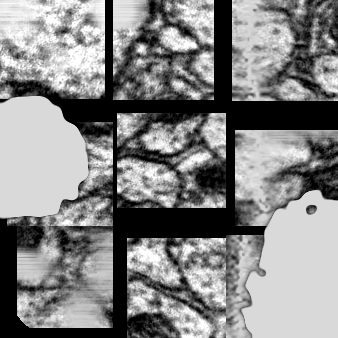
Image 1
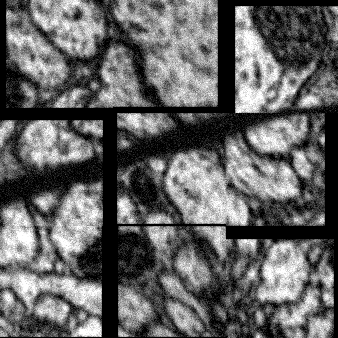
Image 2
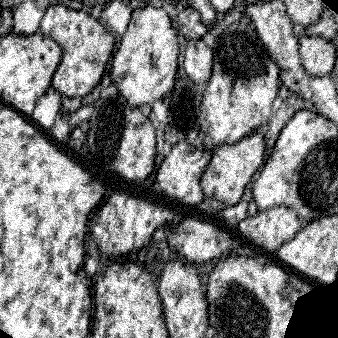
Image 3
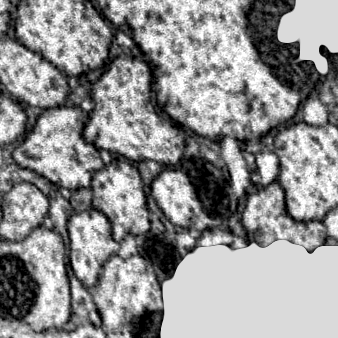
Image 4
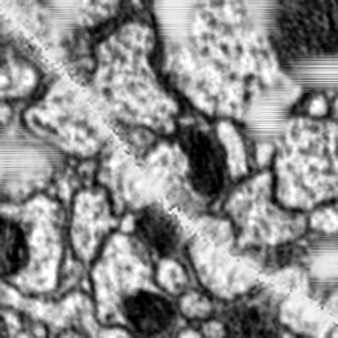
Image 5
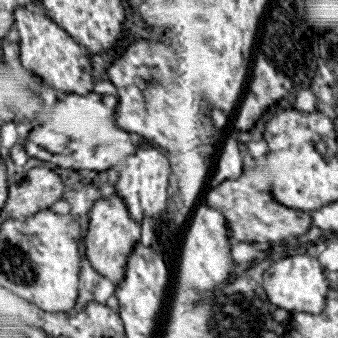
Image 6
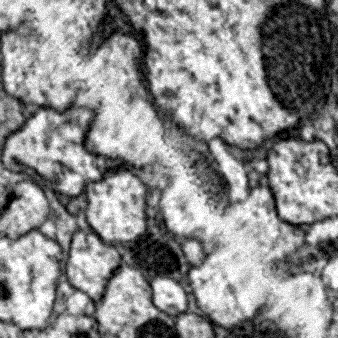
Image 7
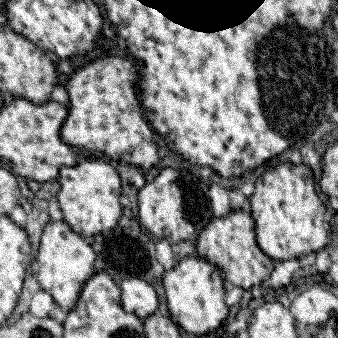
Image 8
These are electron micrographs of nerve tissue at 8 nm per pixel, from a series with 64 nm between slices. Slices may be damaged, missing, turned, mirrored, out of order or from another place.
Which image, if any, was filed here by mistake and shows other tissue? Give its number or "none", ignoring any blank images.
none

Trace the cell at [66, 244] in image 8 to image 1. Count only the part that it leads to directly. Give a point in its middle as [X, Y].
[148, 256]

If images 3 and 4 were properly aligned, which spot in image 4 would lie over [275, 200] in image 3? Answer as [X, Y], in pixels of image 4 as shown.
[33, 237]

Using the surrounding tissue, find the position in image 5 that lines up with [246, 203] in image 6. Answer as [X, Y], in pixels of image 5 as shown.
[254, 210]

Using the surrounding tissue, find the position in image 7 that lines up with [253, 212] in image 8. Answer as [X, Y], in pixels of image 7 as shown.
[272, 189]

